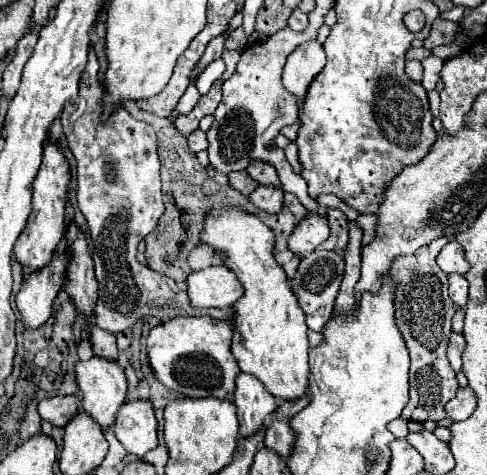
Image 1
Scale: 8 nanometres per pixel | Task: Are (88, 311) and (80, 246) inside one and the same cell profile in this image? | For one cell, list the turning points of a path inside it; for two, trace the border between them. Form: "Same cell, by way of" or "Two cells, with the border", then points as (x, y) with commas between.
Same cell, by way of (82, 294)

